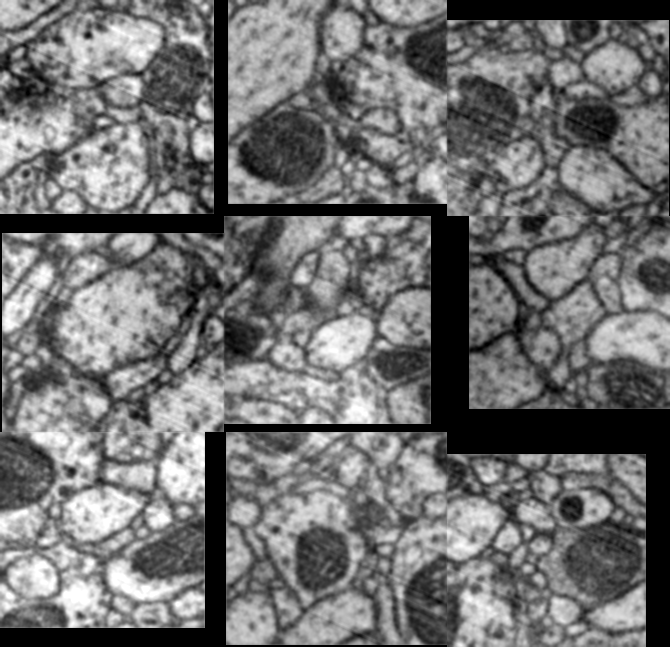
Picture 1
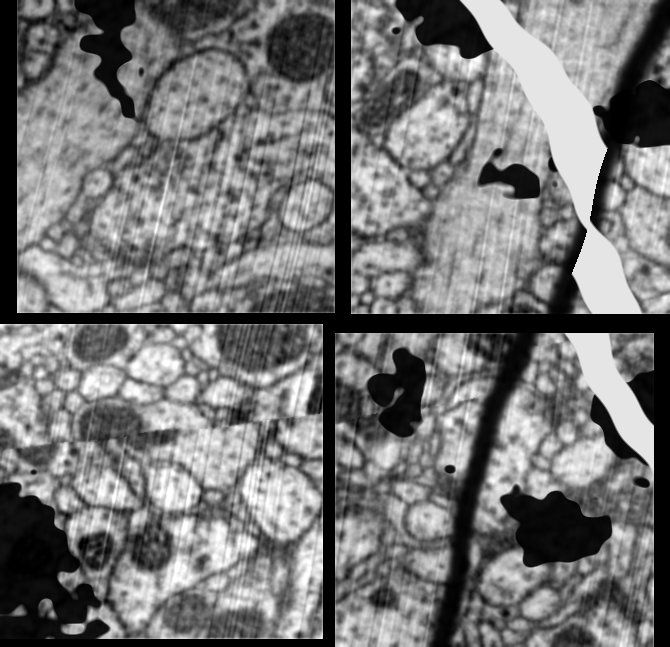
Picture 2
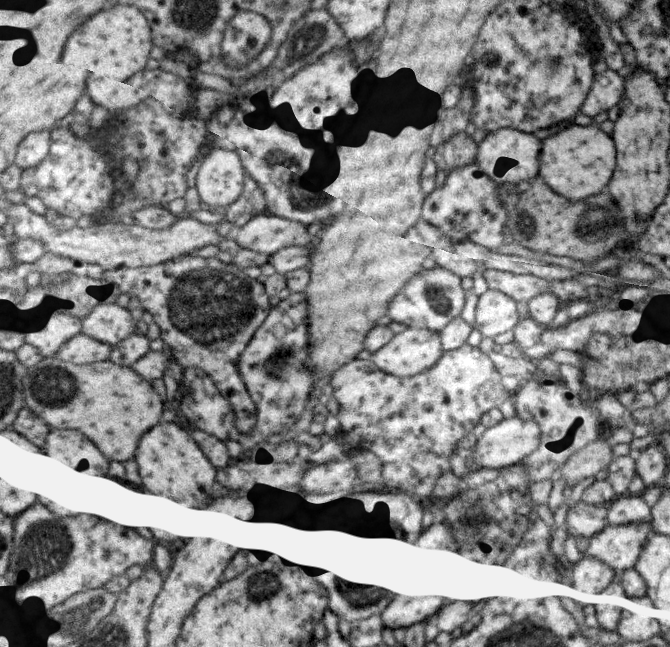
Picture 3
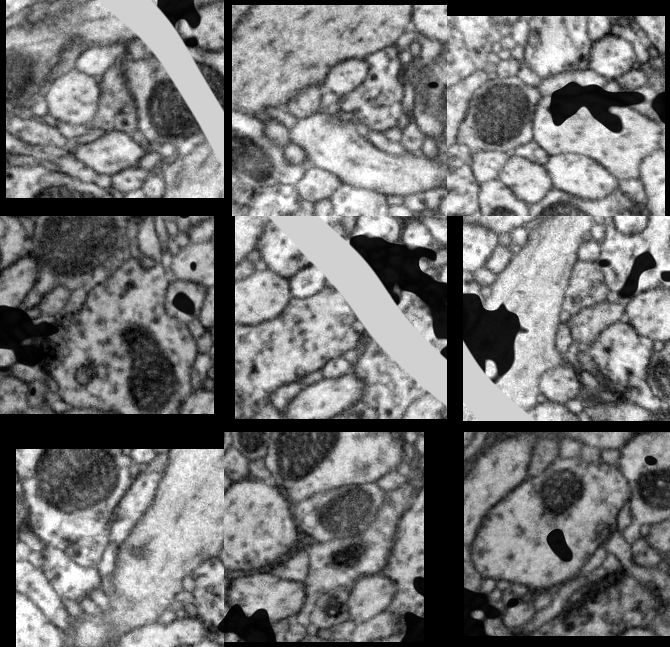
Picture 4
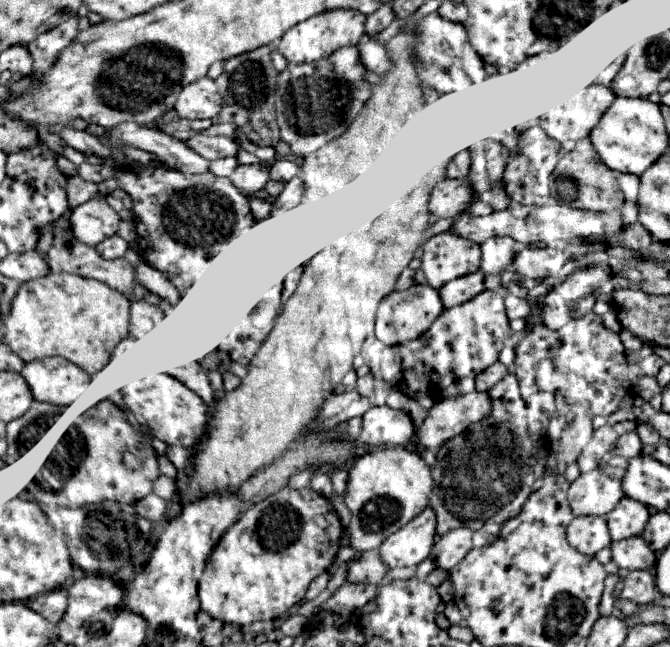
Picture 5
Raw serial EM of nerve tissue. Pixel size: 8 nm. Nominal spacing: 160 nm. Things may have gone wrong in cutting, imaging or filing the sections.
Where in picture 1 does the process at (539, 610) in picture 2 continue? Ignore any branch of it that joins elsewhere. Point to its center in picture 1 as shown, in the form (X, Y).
(126, 91)

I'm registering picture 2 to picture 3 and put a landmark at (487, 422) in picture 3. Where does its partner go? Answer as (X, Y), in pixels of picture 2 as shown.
(540, 451)

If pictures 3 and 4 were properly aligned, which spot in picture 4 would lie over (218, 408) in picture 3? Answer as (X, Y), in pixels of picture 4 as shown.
(74, 575)

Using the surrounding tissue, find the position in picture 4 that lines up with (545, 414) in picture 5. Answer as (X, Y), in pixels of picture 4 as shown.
(384, 407)

